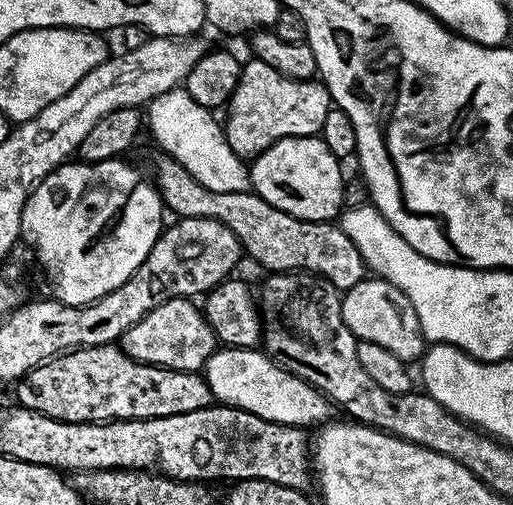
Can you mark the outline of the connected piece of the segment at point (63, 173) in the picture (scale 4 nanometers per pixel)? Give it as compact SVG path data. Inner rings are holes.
M75 160L61 165L42 178L27 198L21 216L22 241L35 249L35 258L43 265L55 289L54 297L70 306L84 306L113 292L113 288L121 288L121 284L137 272L145 256L149 256L153 244L165 229L165 207L159 191L150 181L139 182L138 172L123 161L127 160L89 163Z

